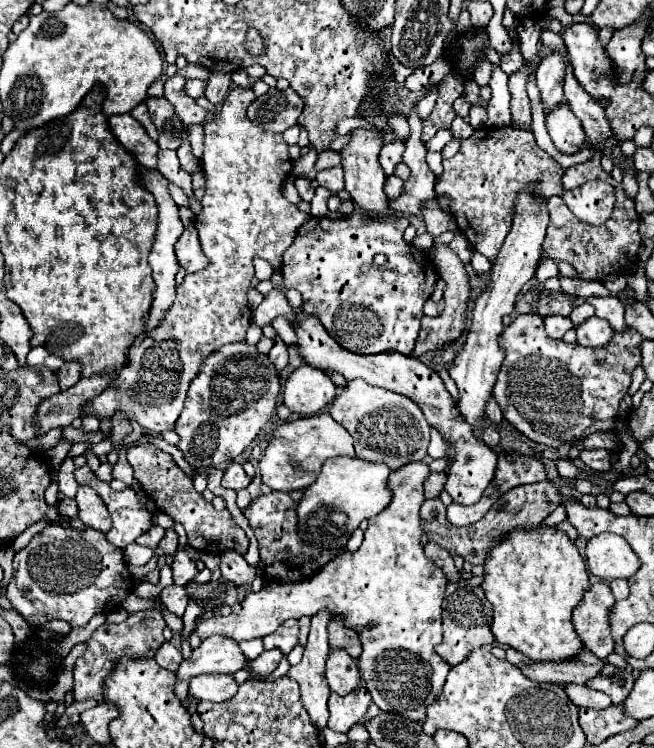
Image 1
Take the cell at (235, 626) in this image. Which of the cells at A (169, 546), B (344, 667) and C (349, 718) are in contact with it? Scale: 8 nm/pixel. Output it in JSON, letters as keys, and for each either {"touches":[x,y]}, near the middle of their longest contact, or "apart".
{"A":"apart","B":{"touches":[358,671]},"C":{"touches":[368,692]}}

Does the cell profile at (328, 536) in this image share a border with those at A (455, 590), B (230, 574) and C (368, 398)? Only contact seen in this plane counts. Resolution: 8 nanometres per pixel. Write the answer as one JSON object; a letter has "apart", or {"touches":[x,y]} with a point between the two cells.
{"A":"apart","B":"apart","C":{"touches":[373,461]}}

